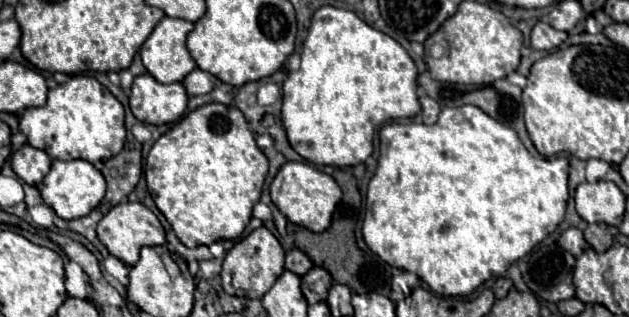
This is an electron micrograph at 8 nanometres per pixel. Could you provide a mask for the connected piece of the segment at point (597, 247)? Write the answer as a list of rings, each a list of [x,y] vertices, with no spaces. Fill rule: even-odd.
[[[589,224],[585,228],[585,240],[595,252],[605,252],[613,244],[613,230],[607,224]]]

